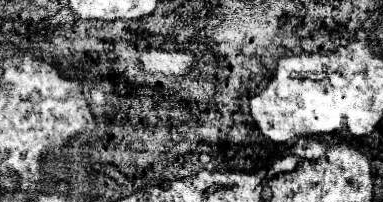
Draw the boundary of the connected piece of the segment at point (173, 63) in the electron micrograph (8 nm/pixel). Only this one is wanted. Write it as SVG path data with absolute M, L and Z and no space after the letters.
M145 50L141 54L143 70L149 74L161 72L167 76L183 76L193 64L193 56L189 52L163 52L163 50Z

